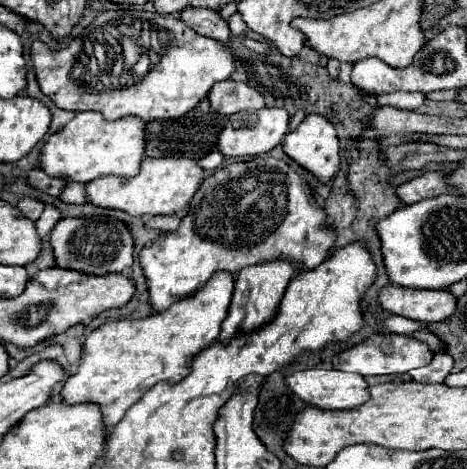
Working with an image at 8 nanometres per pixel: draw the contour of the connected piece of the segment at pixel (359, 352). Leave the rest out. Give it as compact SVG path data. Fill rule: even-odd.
M377 333L369 339L357 343L355 347L339 353L333 357L333 367L341 371L351 371L359 375L403 375L415 367L423 367L431 361L433 353L429 347L409 335L395 335L395 333Z

